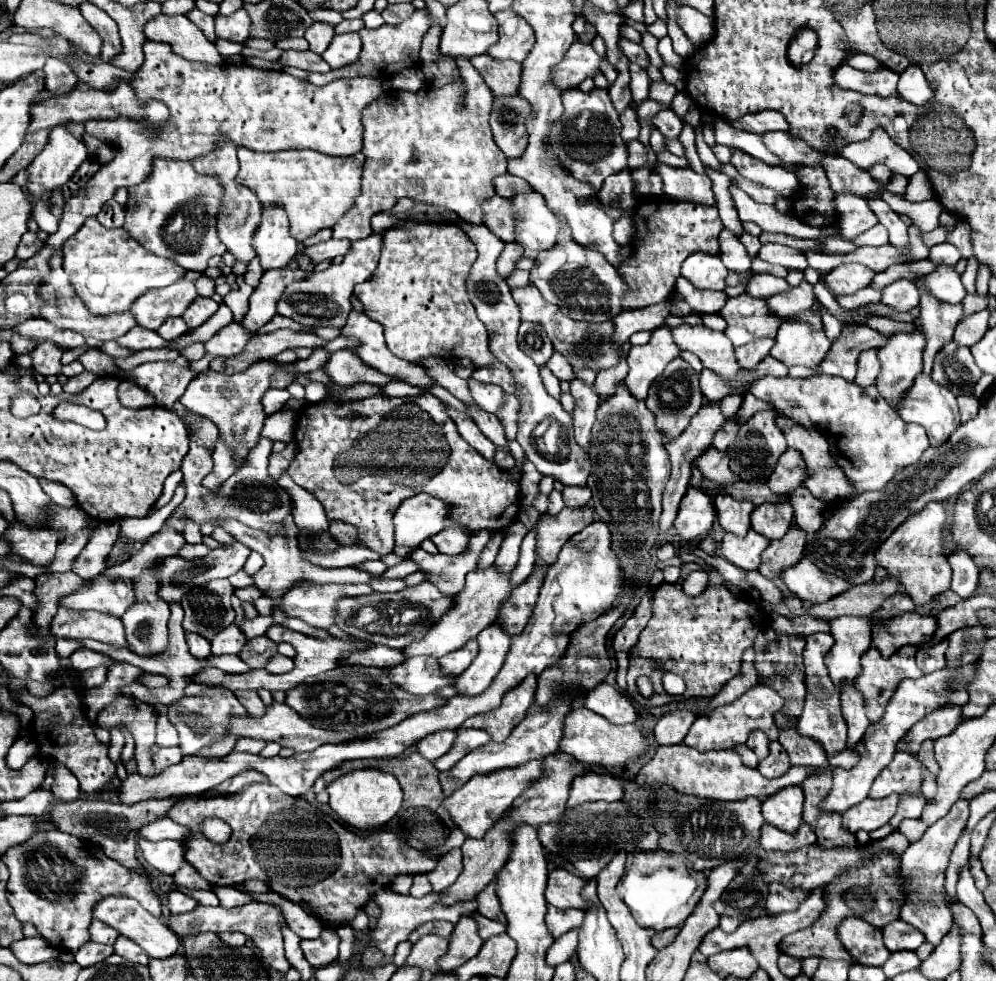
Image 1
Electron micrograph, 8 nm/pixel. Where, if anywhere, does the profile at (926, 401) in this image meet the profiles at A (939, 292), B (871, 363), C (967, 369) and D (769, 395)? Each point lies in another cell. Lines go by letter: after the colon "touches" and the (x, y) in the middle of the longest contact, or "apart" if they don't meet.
A: apart
B: apart
C: touches (942, 386)
D: touches (917, 424)

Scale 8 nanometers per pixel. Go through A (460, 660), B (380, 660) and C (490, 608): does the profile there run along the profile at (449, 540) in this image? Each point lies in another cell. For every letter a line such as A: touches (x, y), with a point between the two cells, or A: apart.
A: apart
B: apart
C: apart

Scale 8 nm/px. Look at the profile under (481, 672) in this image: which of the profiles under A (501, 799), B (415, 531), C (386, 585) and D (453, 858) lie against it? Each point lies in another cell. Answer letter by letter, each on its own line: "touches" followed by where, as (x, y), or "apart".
A: apart
B: apart
C: apart
D: apart

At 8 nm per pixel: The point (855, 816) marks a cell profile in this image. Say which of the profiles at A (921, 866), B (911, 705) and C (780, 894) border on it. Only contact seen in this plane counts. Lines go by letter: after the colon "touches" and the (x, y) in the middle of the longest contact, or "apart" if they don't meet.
A: apart
B: touches (855, 804)
C: apart

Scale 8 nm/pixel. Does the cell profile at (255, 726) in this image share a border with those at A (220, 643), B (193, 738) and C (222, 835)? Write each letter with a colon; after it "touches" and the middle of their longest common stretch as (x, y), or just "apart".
A: apart
B: touches (226, 734)
C: apart

